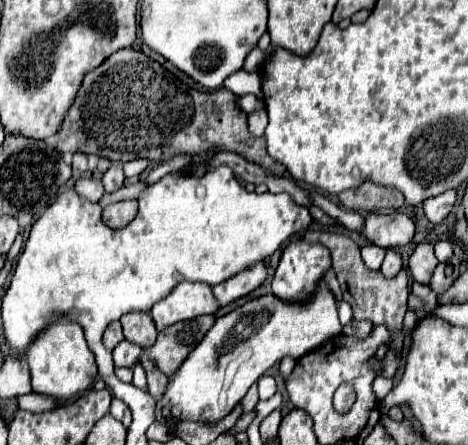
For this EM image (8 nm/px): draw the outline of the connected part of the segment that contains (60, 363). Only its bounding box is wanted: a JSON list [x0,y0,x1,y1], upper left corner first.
[27,318,97,402]

